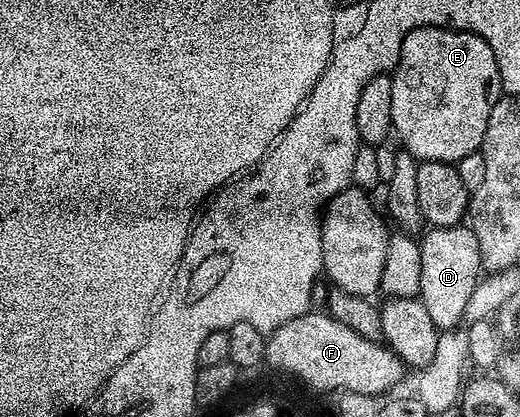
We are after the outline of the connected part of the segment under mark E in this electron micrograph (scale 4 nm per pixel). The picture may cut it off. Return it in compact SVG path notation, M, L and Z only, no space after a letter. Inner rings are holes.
M415 28L401 42L399 61L390 73L393 86L394 135L404 149L416 160L445 160L458 162L469 154L480 151L485 138L485 126L489 126L489 114L499 98L504 95L497 58L475 32L454 32L452 28Z

